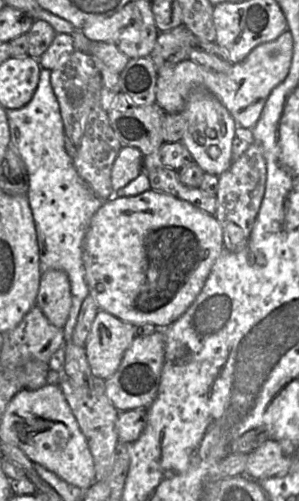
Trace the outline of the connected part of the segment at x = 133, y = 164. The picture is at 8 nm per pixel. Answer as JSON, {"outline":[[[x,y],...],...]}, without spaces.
{"outline":[[[122,147],[111,171],[111,184],[114,191],[125,187],[144,171],[143,156],[141,151],[135,147]]]}

